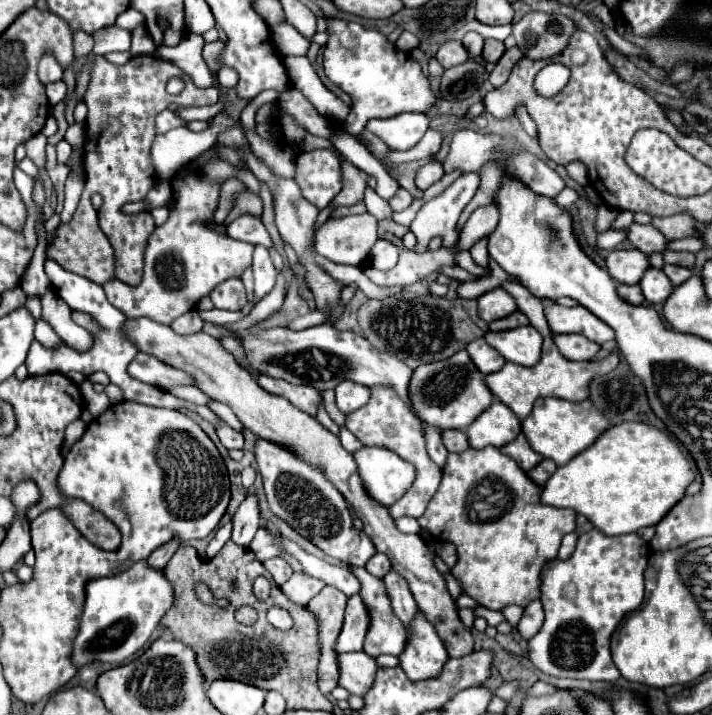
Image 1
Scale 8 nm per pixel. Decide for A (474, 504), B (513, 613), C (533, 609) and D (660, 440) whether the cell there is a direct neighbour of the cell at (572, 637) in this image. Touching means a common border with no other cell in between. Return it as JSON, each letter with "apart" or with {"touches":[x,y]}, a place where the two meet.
{"A":{"touches":[540,573]},"B":"apart","C":{"touches":[543,619]},"D":{"touches":[613,535]}}

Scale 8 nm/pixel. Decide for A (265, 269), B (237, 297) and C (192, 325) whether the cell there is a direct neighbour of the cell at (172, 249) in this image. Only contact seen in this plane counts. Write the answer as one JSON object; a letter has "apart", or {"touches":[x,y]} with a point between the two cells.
{"A":{"touches":[252,255]},"B":{"touches":[223,282]},"C":{"touches":[180,315]}}

